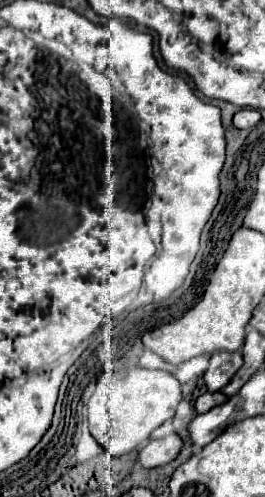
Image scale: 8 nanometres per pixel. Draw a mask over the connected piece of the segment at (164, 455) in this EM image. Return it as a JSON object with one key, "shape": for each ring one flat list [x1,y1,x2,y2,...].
{"shape":[[168,434,158,440,150,440,142,450,140,450,140,464,144,468,156,468,172,462,182,448,182,438,178,434]]}

